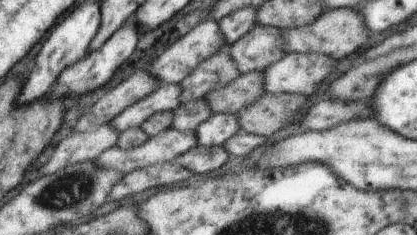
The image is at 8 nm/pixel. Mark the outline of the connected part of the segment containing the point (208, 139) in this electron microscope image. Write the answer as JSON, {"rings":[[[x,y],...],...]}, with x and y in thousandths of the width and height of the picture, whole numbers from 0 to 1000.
{"rings":[[[511,485],[468,553],[470,587],[482,621],[535,621],[564,570],[578,562],[566,485]]]}

